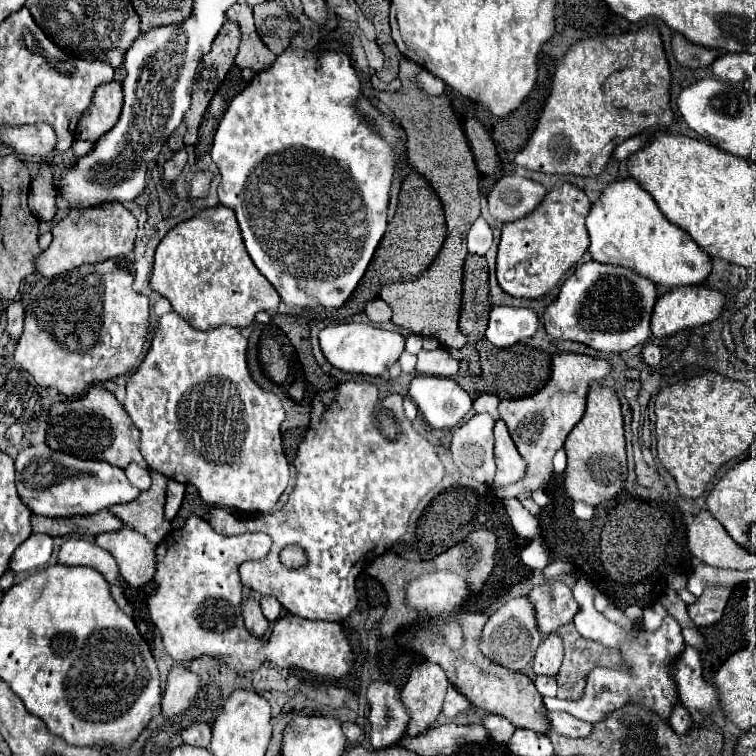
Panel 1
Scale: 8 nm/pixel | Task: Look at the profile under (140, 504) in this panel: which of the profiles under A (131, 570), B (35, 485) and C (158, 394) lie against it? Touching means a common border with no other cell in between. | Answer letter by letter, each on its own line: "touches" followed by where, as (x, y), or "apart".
A: touches (140, 533)
B: touches (126, 502)
C: touches (160, 472)

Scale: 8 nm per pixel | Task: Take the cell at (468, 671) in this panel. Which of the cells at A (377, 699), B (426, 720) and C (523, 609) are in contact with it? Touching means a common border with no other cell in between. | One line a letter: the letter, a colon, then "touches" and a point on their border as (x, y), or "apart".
A: apart
B: touches (439, 666)
C: touches (487, 657)

